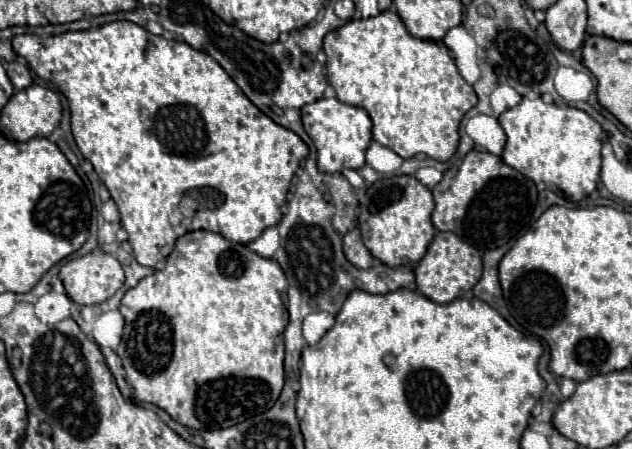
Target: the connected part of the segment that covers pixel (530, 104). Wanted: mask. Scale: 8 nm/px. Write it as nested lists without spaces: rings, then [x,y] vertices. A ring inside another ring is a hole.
[[[522,98],[522,102],[498,116],[508,142],[502,160],[530,180],[544,182],[572,202],[582,200],[598,188],[602,164],[602,126],[584,110],[572,106],[544,104],[542,98]]]

